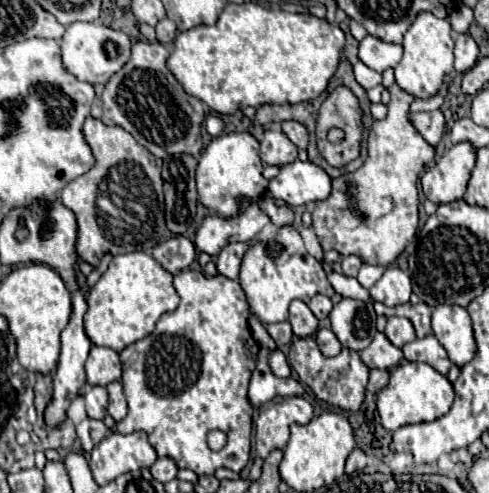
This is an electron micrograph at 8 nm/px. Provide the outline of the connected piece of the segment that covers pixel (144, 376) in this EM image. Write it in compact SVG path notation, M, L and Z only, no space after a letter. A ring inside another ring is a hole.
M188 269L188 271L180 271L178 275L174 275L174 287L176 287L176 291L178 291L178 295L180 295L180 299L182 299L180 305L178 305L178 309L176 309L174 313L166 313L164 317L160 317L160 321L156 323L156 329L154 329L148 337L140 339L140 341L128 345L124 351L120 351L120 359L122 359L122 383L124 383L126 399L128 399L128 415L116 425L116 429L118 429L120 433L146 431L152 447L154 447L156 453L158 453L158 457L164 457L164 455L172 457L180 469L186 467L186 469L192 469L192 471L198 473L198 475L214 475L214 471L216 471L218 467L226 467L226 469L232 469L232 471L238 471L238 473L240 473L240 471L244 469L244 465L248 463L248 459L250 459L252 405L250 405L250 401L248 401L248 381L250 381L250 375L252 375L252 371L254 371L254 367L256 367L256 355L258 355L258 349L260 349L260 345L252 339L250 329L248 329L248 315L250 315L250 311L248 311L246 295L244 295L244 291L242 291L242 287L240 287L238 281L232 281L232 279L220 277L220 275L208 279L208 277L204 277L204 273L200 273L200 271L190 271L190 269ZM212 429L220 429L220 431L224 431L226 437L228 437L228 443L226 443L220 451L212 451L212 449L206 445L206 433L212 431Z

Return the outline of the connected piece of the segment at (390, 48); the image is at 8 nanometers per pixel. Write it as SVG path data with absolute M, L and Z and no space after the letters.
M366 35L360 41L360 53L358 53L358 57L370 69L382 73L388 67L396 67L400 63L402 51L404 49L402 49L400 43L386 43L386 41L378 39L378 37Z

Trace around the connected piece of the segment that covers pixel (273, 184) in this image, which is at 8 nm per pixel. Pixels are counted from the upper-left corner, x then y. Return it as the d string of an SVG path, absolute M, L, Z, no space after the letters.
M300 161L282 165L278 177L274 177L268 185L266 195L272 199L282 199L288 205L304 205L310 201L318 201L328 197L330 193L330 177L328 173L312 163Z

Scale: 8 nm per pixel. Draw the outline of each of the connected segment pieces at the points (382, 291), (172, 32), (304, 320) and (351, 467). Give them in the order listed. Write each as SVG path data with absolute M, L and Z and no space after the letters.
M388 265L384 269L384 275L380 277L380 281L370 289L370 295L388 307L394 307L394 305L406 303L410 299L412 281L410 281L408 273L402 271L400 267Z
M162 19L162 21L156 23L156 37L158 37L160 43L164 43L164 45L172 43L176 39L176 33L178 33L176 23L170 21L170 19Z
M298 299L290 303L290 317L288 317L288 321L290 321L292 331L294 331L296 337L310 337L318 329L318 319L308 309L308 305L304 301L298 301Z
M356 447L350 455L348 455L348 461L346 461L346 473L354 473L354 471L360 471L364 469L366 465L372 463L372 457L366 455L360 447Z

